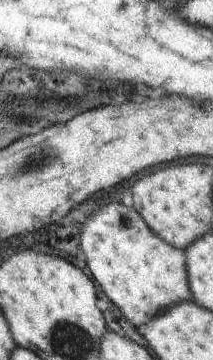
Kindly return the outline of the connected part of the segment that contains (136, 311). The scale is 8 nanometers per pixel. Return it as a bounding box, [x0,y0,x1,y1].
[81,202,193,330]

